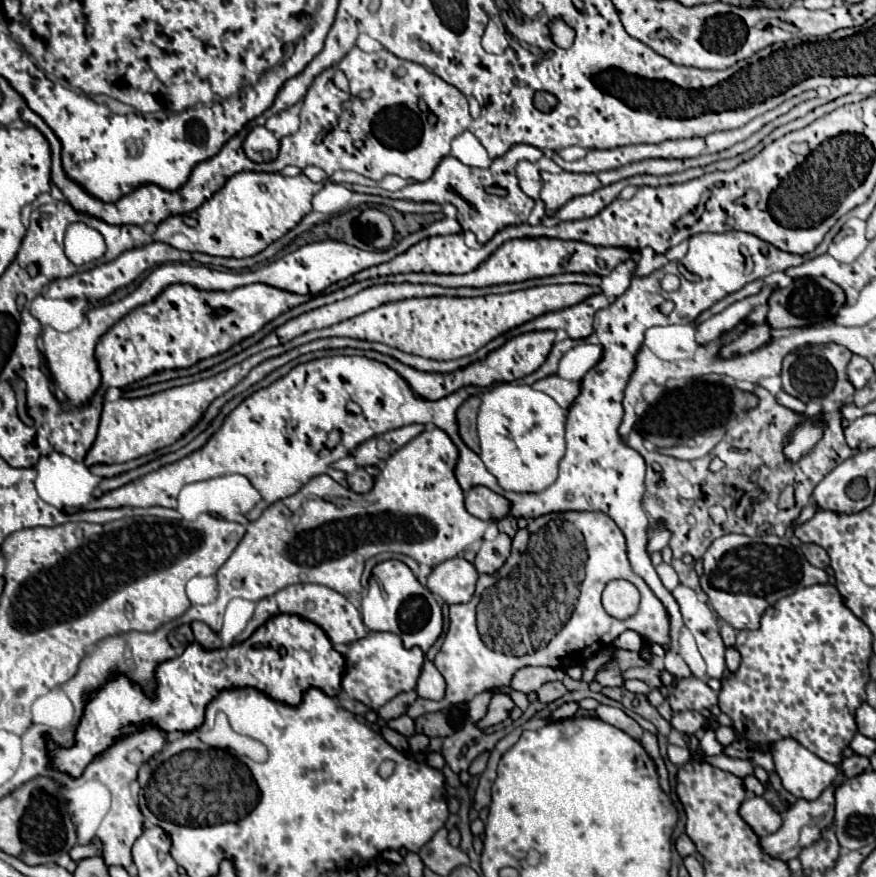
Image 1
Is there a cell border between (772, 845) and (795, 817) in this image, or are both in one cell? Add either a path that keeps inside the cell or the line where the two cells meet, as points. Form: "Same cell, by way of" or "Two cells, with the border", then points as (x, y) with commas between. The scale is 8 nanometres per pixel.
Same cell, by way of (788, 835)

